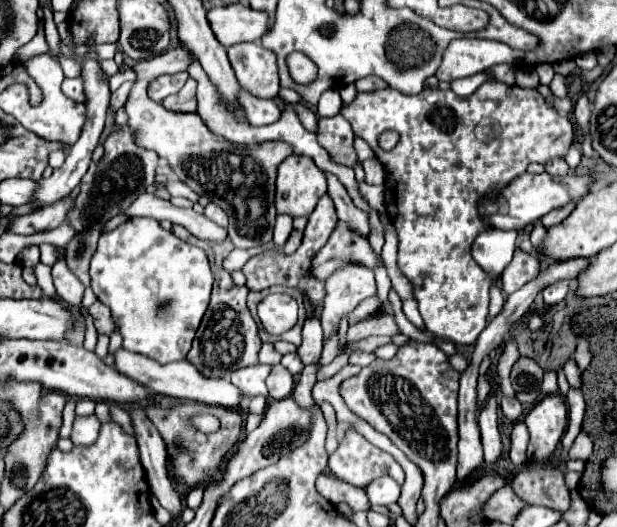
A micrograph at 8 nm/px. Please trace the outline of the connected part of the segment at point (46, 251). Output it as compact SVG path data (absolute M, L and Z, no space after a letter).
M40 244L40 262L48 264L48 266L54 266L58 258L66 258L66 252L58 250L52 244Z

